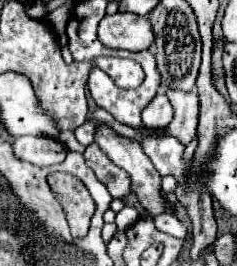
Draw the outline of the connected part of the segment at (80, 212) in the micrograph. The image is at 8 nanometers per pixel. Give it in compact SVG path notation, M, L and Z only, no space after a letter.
M52 172L47 181L64 202L72 238L84 238L90 228L90 218L96 210L88 188L78 178L66 172Z

